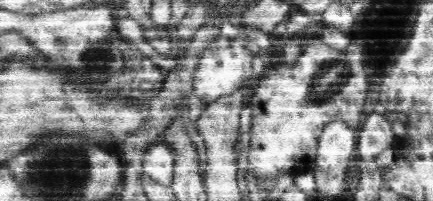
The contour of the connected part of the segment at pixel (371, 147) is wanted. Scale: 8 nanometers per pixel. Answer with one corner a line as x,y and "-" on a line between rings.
380,113
369,115
368,121
364,122
358,133
360,135
357,136
357,153
360,153
362,157
378,155
386,147
393,147
393,139
396,137
390,123

